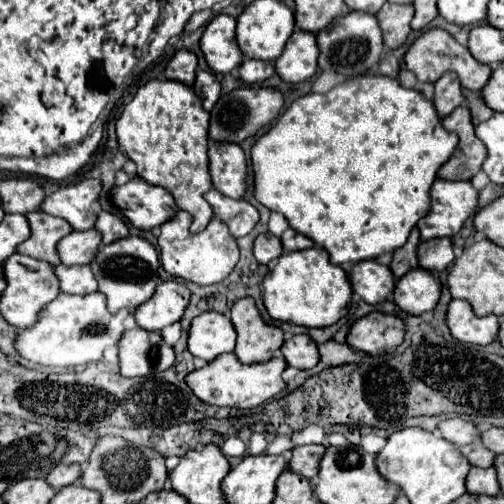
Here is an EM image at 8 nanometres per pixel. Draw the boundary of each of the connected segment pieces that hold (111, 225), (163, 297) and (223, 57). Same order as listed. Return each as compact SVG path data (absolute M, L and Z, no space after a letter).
M99 212L97 222L95 222L95 230L101 232L103 244L111 244L111 242L121 240L129 234L125 222L117 214L111 214L111 212Z
M163 282L155 294L135 310L135 322L145 330L161 330L177 322L189 304L189 290L175 282Z
M219 14L207 26L199 40L207 66L213 72L229 74L243 62L241 50L235 42L235 18Z

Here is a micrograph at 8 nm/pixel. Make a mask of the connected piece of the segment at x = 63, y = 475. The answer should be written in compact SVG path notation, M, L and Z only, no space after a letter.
M61 464L57 468L53 468L47 476L49 484L53 484L53 488L63 488L63 486L69 486L73 482L79 482L79 476L81 476L81 466L79 464Z

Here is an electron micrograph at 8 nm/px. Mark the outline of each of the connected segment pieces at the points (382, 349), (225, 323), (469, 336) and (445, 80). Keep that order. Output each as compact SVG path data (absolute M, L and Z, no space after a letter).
M371 312L351 324L347 344L355 352L363 352L367 356L383 356L397 350L403 334L403 322L397 316Z
M203 312L193 318L189 328L189 352L203 360L233 352L235 328L231 320L219 312Z
M451 300L447 306L447 326L453 338L457 338L459 342L485 346L495 338L499 318L493 314L479 318L473 314L467 300Z
M447 72L443 74L437 82L435 82L435 110L439 114L439 118L449 116L457 106L461 106L465 102L463 94L461 94L461 84L455 72Z

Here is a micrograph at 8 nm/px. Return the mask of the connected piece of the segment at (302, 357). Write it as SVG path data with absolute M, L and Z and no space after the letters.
M297 334L297 336L289 338L281 346L281 354L283 354L283 358L287 360L289 366L299 368L299 370L313 368L319 362L317 344L307 334Z

